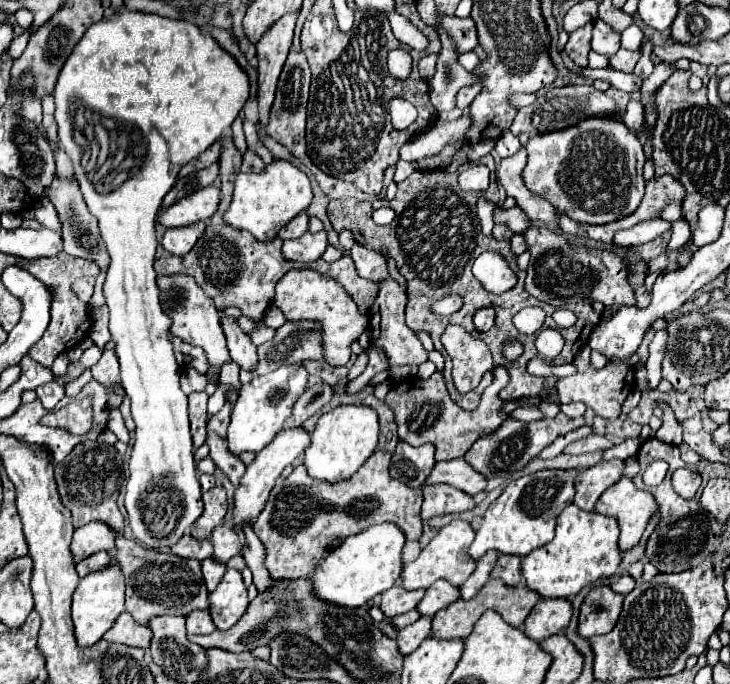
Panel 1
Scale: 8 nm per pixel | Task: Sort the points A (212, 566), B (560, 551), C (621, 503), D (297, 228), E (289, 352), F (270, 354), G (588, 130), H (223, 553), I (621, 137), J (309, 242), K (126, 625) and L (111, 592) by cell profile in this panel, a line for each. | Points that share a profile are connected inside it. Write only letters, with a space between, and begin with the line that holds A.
A
B
C
D
E F
G I
H
J
K
L

